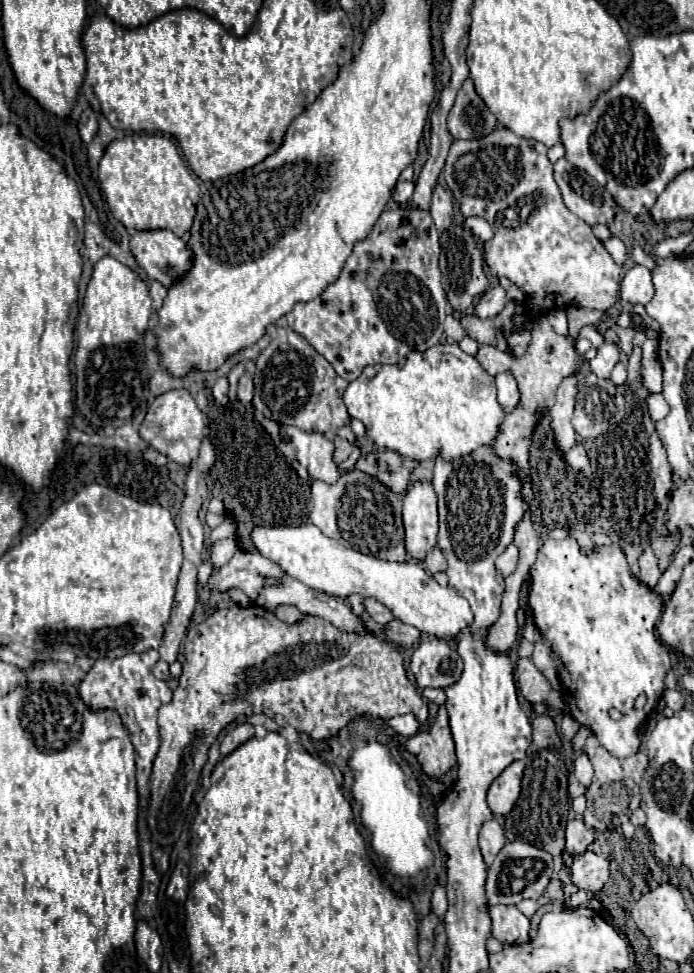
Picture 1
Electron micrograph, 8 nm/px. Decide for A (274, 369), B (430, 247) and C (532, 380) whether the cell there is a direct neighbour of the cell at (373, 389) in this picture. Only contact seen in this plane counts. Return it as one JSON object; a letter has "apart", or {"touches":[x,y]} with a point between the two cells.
{"A":{"touches":[344,403]},"B":{"touches":[395,364]},"C":{"touches":[483,367]}}

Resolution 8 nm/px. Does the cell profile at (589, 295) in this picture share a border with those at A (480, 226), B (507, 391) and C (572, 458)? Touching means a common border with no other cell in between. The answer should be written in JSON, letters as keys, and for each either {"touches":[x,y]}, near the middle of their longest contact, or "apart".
{"A":{"touches":[485,221]},"B":"apart","C":"apart"}

